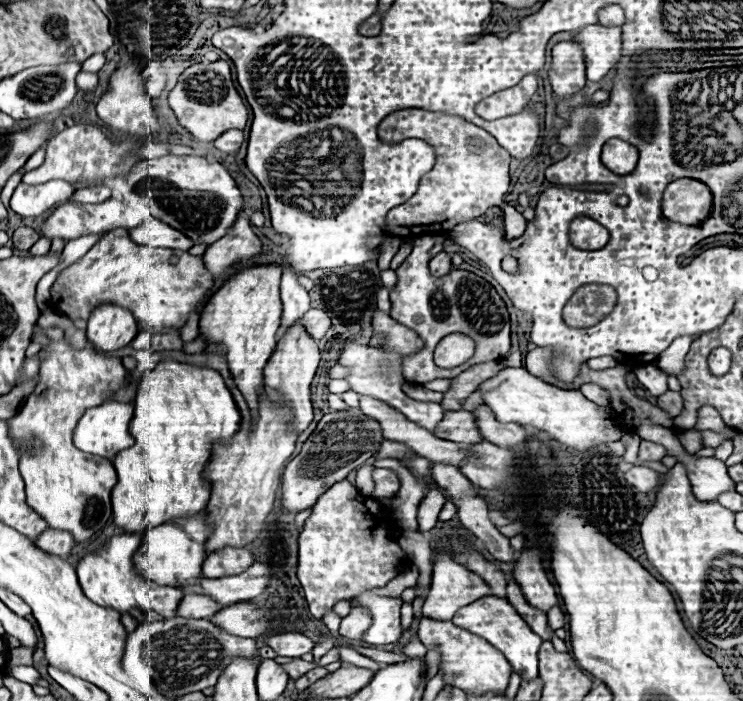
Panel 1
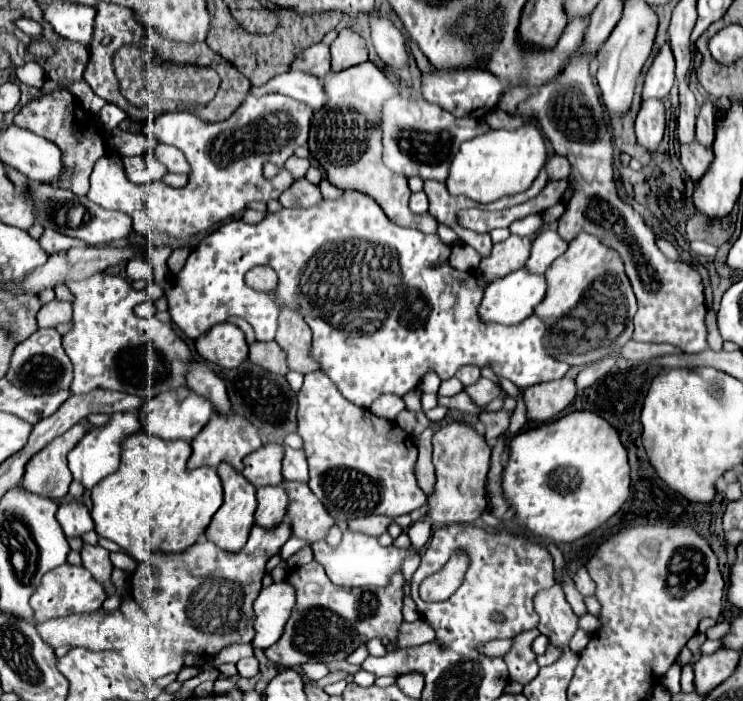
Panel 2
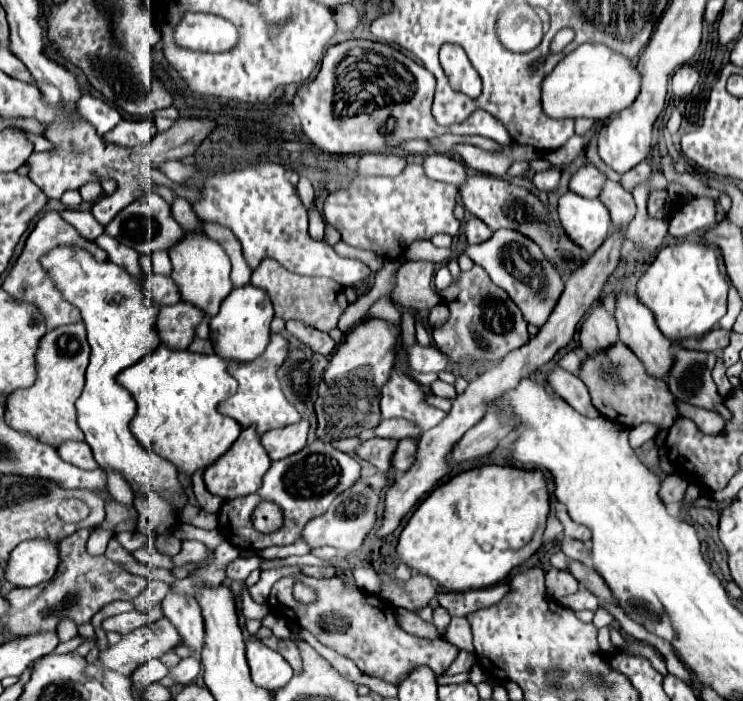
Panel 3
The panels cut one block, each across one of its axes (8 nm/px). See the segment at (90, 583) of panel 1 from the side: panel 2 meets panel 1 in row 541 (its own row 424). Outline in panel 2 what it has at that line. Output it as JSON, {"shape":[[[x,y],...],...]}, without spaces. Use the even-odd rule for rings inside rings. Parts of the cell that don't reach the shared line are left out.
{"shape":[[[120,412],[120,414],[114,414],[106,426],[92,428],[76,444],[76,448],[68,454],[68,466],[70,466],[70,472],[72,472],[74,480],[78,480],[84,486],[84,490],[92,490],[100,480],[104,480],[108,474],[116,472],[116,468],[120,464],[120,440],[124,436],[128,436],[130,432],[134,434],[138,430],[142,430],[142,422],[140,422],[138,412]]]}

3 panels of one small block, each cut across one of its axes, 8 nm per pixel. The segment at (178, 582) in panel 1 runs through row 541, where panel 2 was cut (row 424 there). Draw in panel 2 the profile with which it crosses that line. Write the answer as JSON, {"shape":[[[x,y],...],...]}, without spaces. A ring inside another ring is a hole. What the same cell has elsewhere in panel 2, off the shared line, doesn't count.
{"shape":[[[186,386],[174,388],[172,392],[162,392],[160,396],[146,400],[146,404],[140,410],[140,420],[142,426],[148,434],[164,438],[164,440],[192,440],[210,420],[210,416],[214,414],[214,406],[210,404],[210,400],[206,400],[204,396],[192,392]]]}

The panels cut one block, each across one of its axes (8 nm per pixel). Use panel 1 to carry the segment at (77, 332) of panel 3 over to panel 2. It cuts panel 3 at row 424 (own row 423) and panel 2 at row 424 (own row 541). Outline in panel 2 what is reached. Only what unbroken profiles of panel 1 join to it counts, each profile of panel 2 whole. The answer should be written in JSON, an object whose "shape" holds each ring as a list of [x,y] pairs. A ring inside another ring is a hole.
{"shape":[[[80,422],[34,454],[26,464],[22,486],[28,492],[40,494],[44,498],[64,498],[72,482],[66,454],[84,438],[84,434],[86,422]]]}

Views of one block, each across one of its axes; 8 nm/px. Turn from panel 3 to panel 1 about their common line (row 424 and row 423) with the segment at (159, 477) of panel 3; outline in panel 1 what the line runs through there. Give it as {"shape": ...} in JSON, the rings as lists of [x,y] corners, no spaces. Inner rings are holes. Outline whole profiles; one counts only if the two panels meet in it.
{"shape":[[[104,402],[96,408],[90,408],[84,418],[80,418],[76,430],[74,430],[74,444],[86,454],[102,456],[108,460],[114,460],[118,452],[134,446],[134,438],[128,432],[128,424],[134,418],[134,404],[122,404],[122,402]]]}

